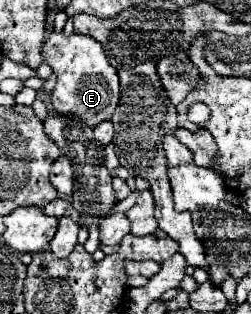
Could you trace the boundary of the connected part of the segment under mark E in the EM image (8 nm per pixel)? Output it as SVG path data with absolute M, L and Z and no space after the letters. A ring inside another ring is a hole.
M50 32L50 38L42 46L42 56L52 66L52 72L58 76L56 88L50 94L52 106L58 114L78 116L90 128L96 128L96 124L112 118L120 100L118 72L108 62L102 46L94 38Z

